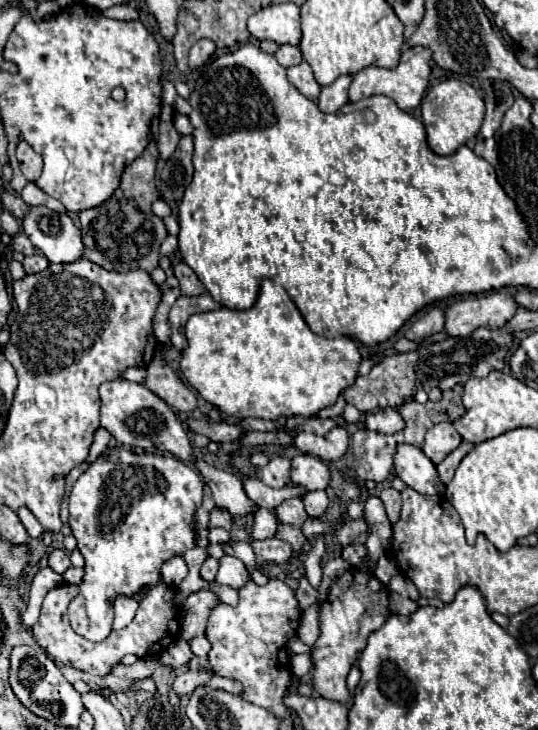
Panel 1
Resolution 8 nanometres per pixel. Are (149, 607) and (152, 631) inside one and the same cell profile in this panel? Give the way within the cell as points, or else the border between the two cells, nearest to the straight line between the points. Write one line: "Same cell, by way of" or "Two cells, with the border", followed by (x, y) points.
Same cell, by way of (155, 620)

